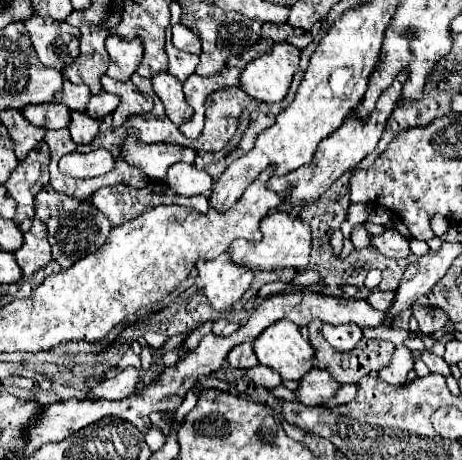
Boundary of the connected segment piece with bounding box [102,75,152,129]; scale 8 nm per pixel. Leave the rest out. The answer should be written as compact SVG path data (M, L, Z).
M102 75L102 89L120 97L120 105L112 113L114 117L112 129L124 125L126 119L132 115L142 115L146 111L152 111L152 97L140 93L132 81L116 81L110 79L108 75Z

